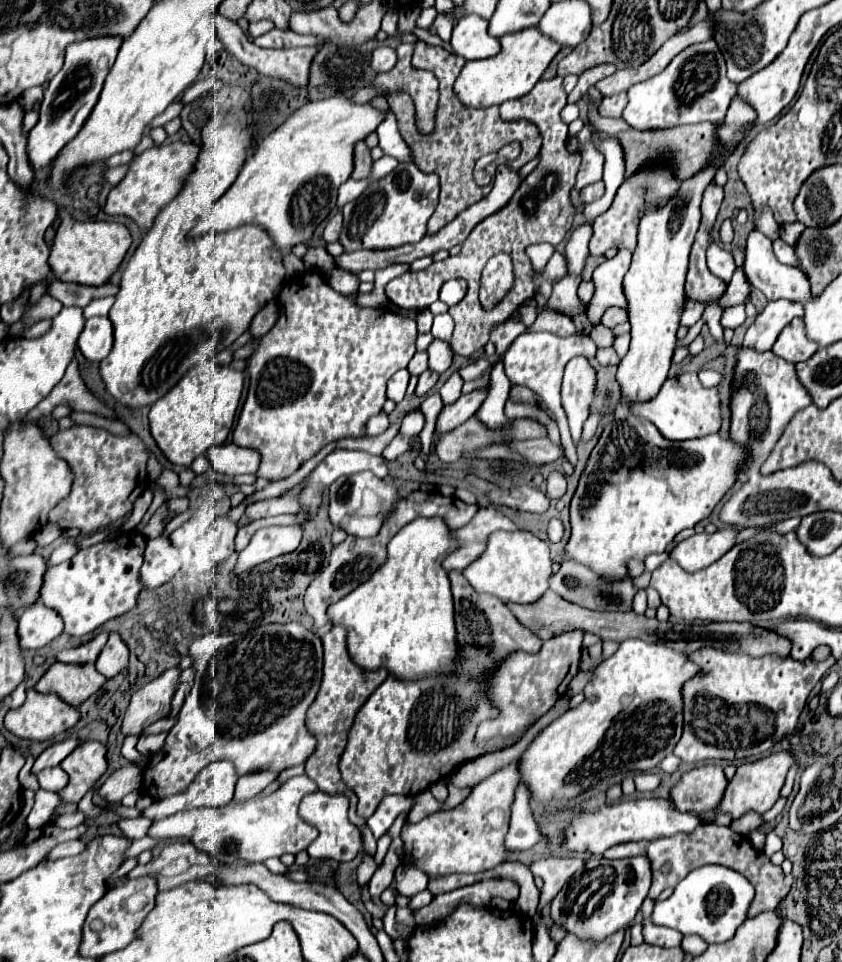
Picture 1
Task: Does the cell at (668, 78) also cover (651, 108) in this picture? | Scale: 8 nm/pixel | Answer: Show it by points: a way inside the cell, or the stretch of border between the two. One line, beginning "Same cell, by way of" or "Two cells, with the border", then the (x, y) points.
Same cell, by way of (653, 92)

